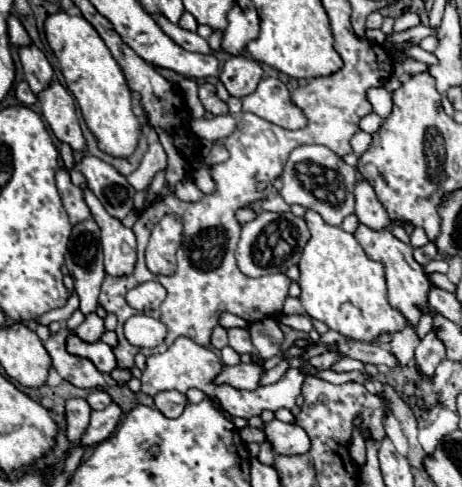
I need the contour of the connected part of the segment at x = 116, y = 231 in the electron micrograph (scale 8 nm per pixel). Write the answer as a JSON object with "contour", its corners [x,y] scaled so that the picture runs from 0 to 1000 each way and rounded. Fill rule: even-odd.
{"contour":[[[184,386],[184,415],[197,427],[206,456],[219,468],[219,501],[227,517],[227,559],[236,567],[275,567],[292,550],[292,480],[284,468],[271,468],[262,452],[232,439],[210,402]]]}

